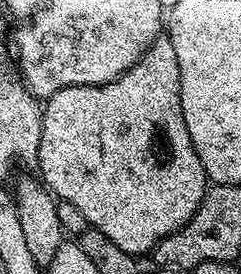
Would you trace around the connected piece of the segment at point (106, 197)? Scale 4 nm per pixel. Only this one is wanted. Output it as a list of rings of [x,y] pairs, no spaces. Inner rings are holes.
[[[160,35],[154,41],[154,46],[148,50],[131,69],[123,73],[116,81],[109,81],[107,85],[81,85],[80,87],[64,87],[56,91],[45,102],[42,110],[42,130],[40,131],[40,147],[38,148],[38,160],[36,168],[42,172],[40,181],[53,194],[58,201],[67,201],[72,209],[80,211],[84,215],[87,226],[98,229],[116,247],[124,247],[124,251],[135,255],[149,254],[155,245],[160,243],[168,235],[172,235],[200,207],[208,188],[208,178],[196,151],[192,147],[192,139],[188,135],[188,127],[184,123],[184,115],[180,107],[180,63],[176,63],[176,51],[172,47],[169,36]]]

